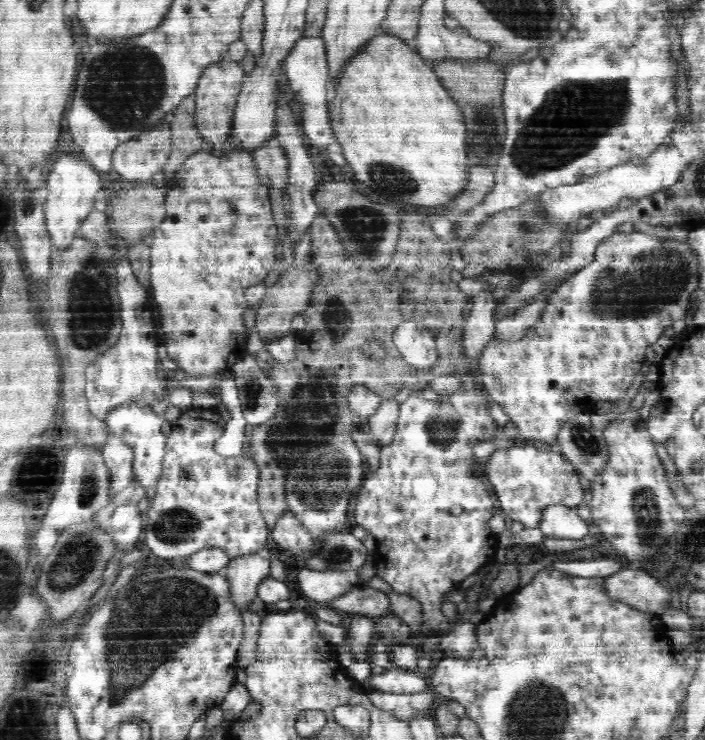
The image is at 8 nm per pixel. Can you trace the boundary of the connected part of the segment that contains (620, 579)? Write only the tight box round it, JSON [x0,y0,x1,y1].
[606,566,671,616]

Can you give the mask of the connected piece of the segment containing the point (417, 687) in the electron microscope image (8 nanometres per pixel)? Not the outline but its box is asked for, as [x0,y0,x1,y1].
[369,668,430,694]

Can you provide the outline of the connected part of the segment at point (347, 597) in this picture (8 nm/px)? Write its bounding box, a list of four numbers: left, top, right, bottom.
[326,586,390,618]

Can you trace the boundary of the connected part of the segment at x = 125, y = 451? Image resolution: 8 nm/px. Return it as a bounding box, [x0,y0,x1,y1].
[104,433,134,490]

